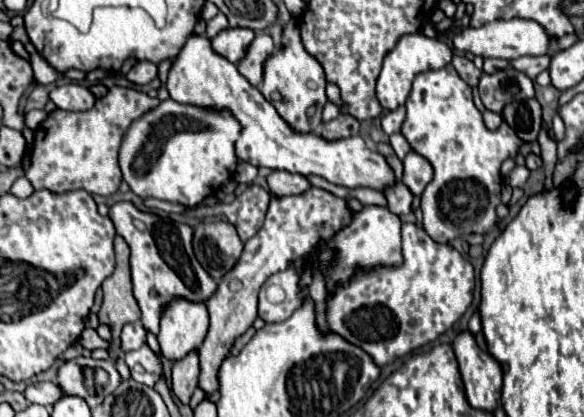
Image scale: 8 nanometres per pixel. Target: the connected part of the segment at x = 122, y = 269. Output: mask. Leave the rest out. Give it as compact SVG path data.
M115 235L115 257L117 265L111 277L103 281L103 305L99 311L99 323L107 323L113 331L113 345L109 347L111 359L119 353L119 333L125 323L133 323L141 317L139 305L133 297L131 289L131 273L129 273L129 247L125 239Z

